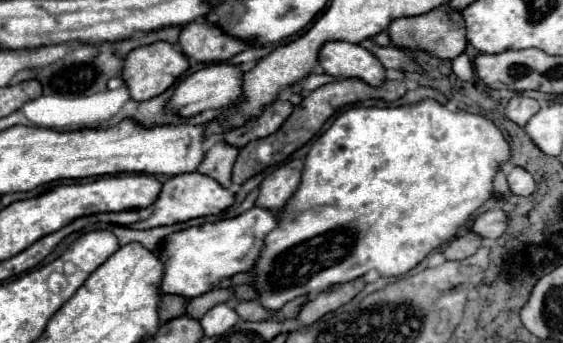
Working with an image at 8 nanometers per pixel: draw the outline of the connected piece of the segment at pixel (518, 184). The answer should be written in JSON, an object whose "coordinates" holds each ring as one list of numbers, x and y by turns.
{"coordinates":[[513,167,507,171,507,181,511,187,513,195,521,195,521,197,529,197,535,191,535,181,533,177,519,167]]}

